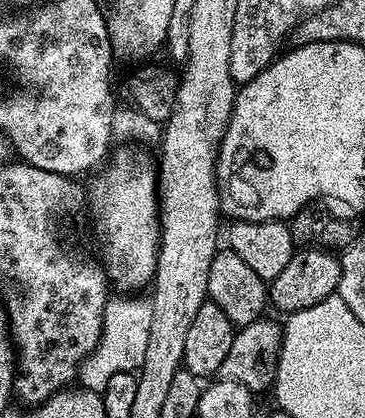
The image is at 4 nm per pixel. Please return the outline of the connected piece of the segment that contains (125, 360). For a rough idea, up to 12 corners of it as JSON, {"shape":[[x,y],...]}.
{"shape":[[109,297],[102,336],[77,374],[102,394],[119,372],[145,362],[153,304]]}

